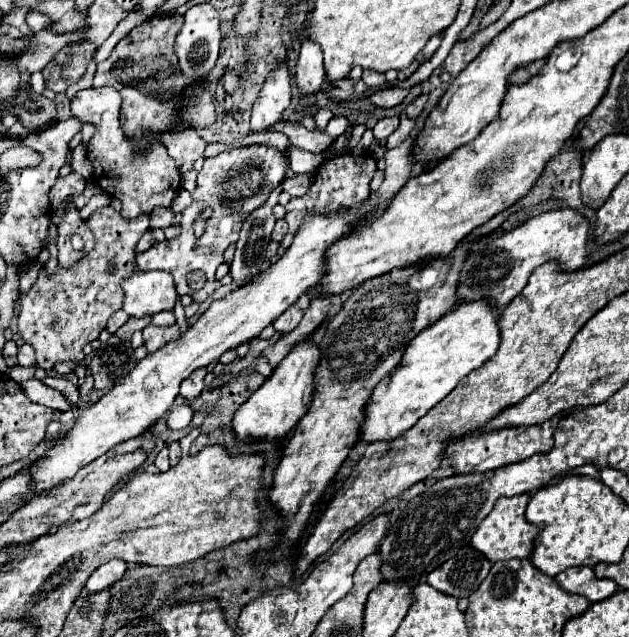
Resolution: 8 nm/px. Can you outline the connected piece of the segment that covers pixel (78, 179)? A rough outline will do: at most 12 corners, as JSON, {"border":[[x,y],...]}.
{"border":[[71,171],[59,177],[49,193],[51,207],[57,207],[67,195],[83,193],[85,179]]}

